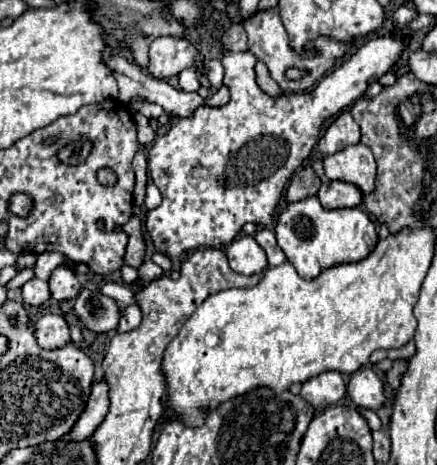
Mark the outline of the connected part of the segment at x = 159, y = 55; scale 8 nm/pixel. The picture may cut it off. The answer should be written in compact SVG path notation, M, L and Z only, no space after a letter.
M158 37L150 45L148 73L152 77L168 79L188 67L196 67L198 77L206 73L206 65L204 65L204 59L200 57L200 51L186 39Z

